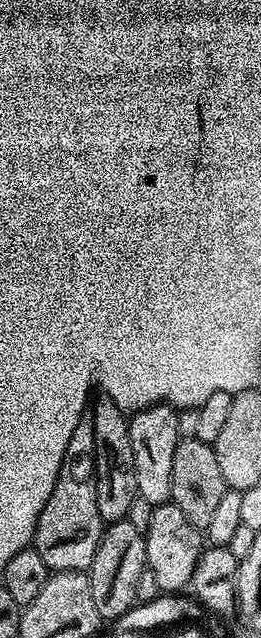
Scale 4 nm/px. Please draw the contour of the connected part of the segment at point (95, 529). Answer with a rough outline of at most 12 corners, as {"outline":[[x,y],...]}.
{"outline":[[82,416],[37,517],[50,571],[88,571],[103,523],[95,432]]}

